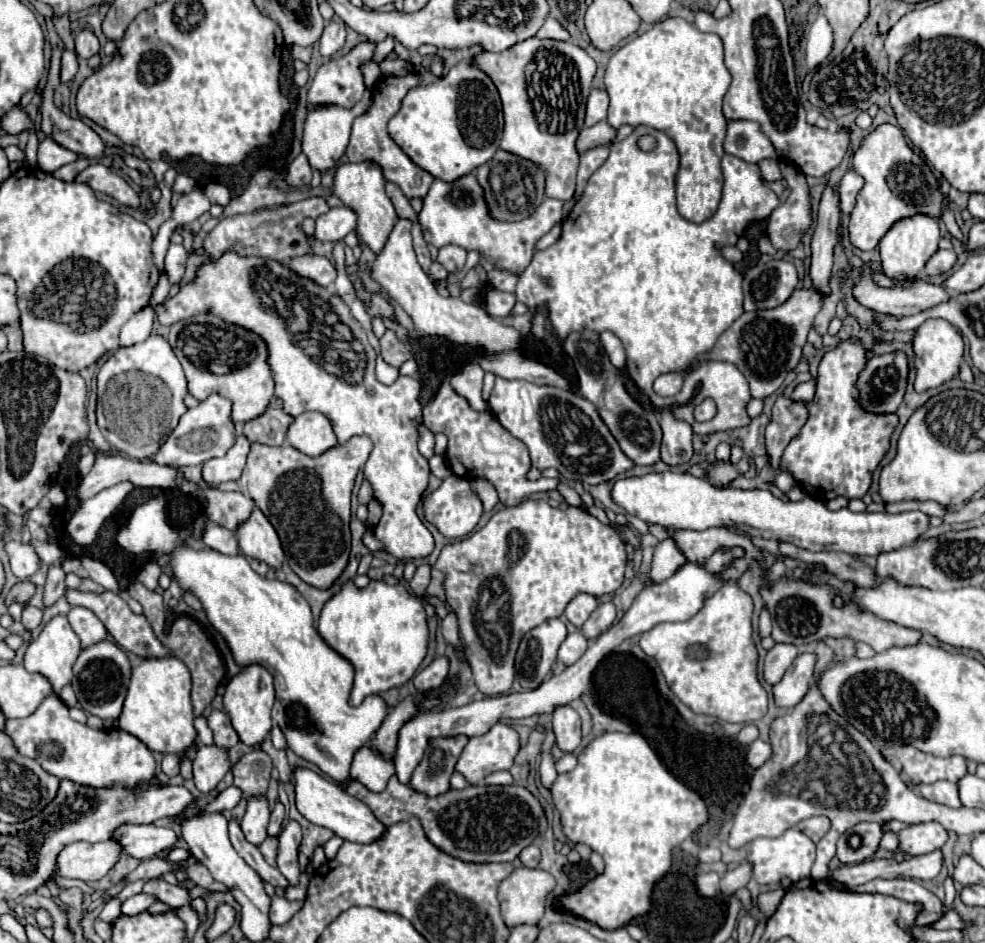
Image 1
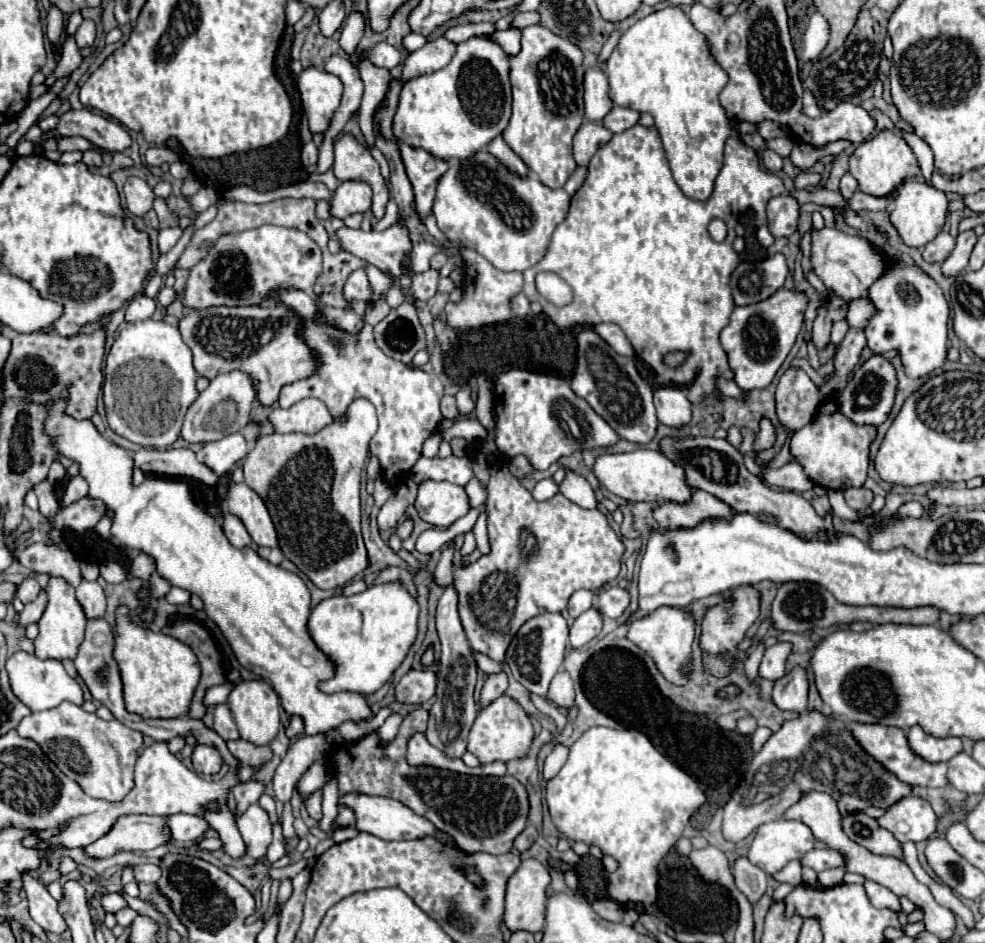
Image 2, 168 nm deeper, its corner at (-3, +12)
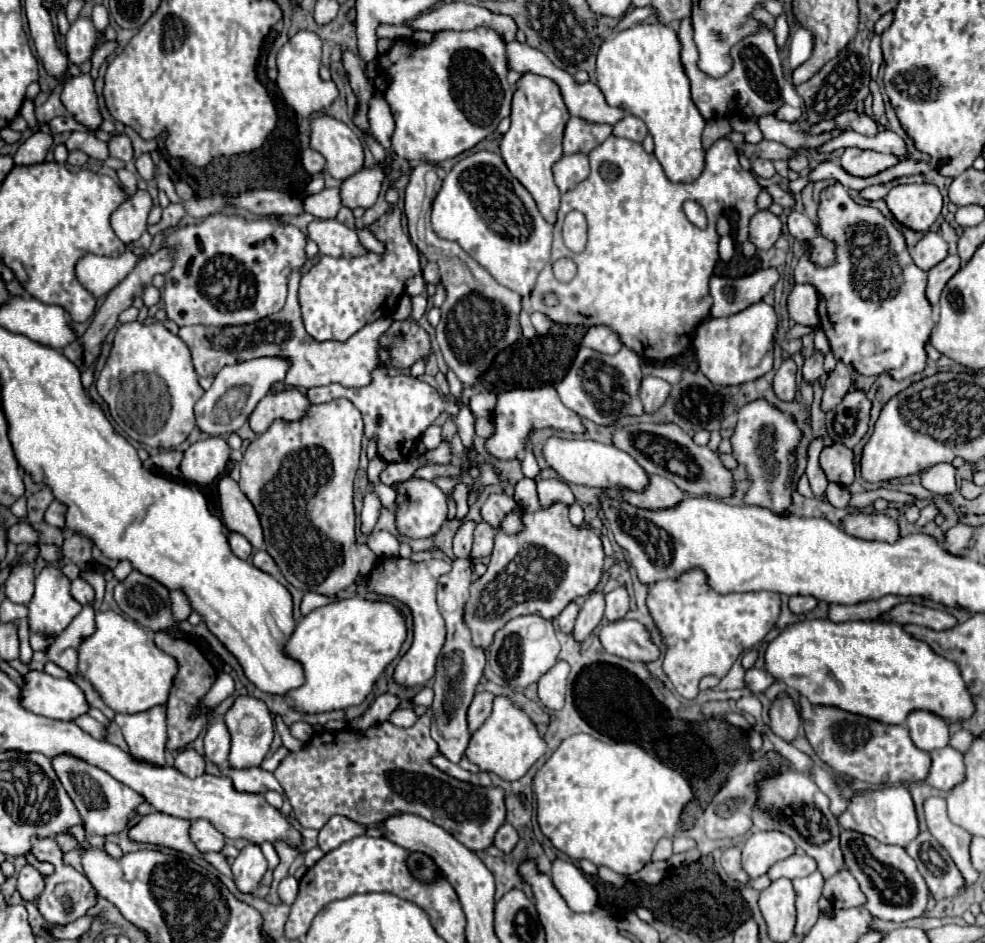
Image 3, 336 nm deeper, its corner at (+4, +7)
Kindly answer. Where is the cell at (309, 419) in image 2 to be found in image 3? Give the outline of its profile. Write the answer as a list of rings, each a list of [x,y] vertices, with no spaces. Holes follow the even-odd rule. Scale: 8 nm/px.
[[[286,389],[274,395],[266,395],[252,411],[248,423],[252,431],[260,435],[260,433],[266,433],[268,425],[272,425],[272,421],[276,419],[298,421],[300,417],[304,417],[304,413],[308,413],[308,405],[310,401],[300,391]]]

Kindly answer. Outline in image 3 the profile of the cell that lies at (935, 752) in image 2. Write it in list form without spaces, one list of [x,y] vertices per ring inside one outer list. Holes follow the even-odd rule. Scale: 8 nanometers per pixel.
[[[914,711],[906,719],[906,729],[914,741],[914,745],[922,751],[942,749],[948,745],[948,723],[928,711]]]

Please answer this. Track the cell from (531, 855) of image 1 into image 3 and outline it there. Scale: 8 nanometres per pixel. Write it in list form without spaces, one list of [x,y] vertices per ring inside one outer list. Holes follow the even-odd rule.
[[[504,823],[500,829],[498,829],[498,833],[496,833],[496,839],[494,839],[494,845],[500,849],[500,851],[504,851],[504,853],[512,853],[512,849],[516,847],[516,843],[518,843],[518,831],[510,825],[510,823]]]

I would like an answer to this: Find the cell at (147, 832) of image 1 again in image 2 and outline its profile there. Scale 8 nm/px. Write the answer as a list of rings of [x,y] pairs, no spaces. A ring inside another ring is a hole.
[[[175,814],[167,816],[171,820],[171,836],[173,840],[199,840],[209,832],[209,822],[203,816],[191,816],[191,814]]]

